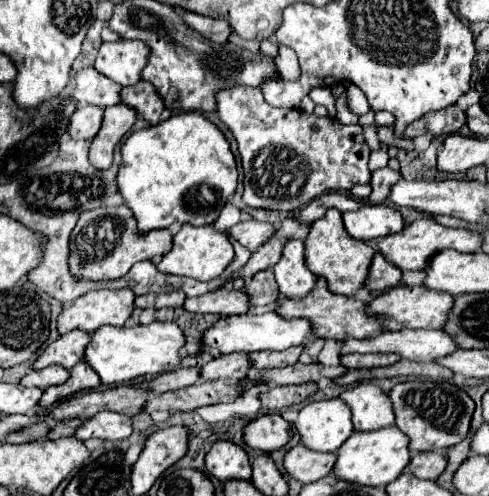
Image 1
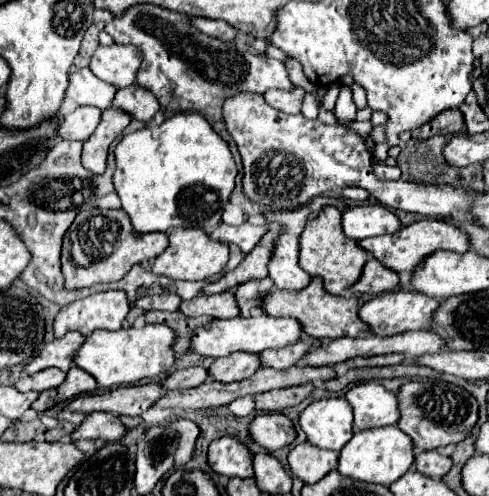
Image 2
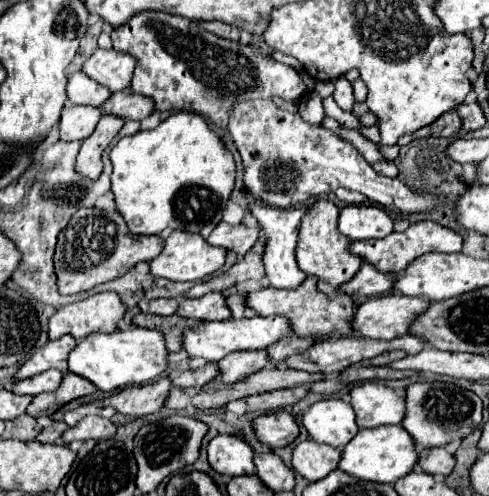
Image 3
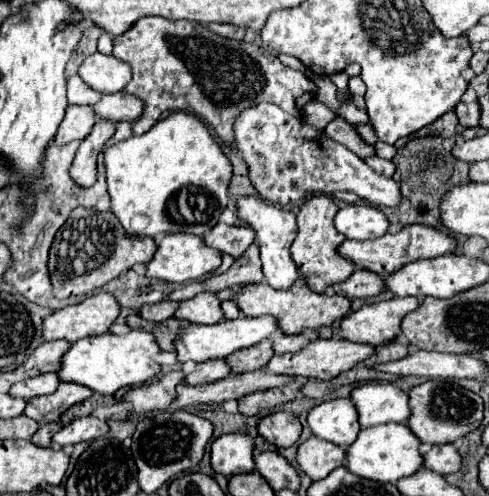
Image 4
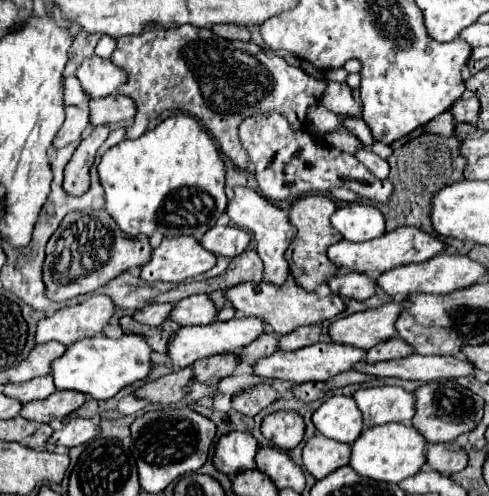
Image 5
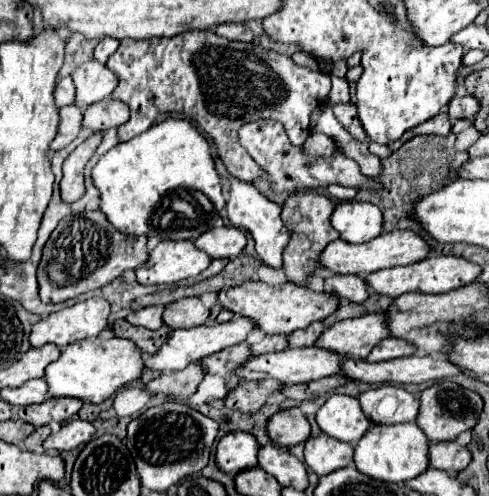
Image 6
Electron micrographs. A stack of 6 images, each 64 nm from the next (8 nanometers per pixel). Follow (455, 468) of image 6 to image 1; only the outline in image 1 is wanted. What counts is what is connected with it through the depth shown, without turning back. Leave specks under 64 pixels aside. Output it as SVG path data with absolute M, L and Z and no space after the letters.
M418 452L410 464L408 464L408 470L418 476L418 478L426 478L426 480L436 480L444 468L446 468L448 460L446 456L438 454L438 452Z

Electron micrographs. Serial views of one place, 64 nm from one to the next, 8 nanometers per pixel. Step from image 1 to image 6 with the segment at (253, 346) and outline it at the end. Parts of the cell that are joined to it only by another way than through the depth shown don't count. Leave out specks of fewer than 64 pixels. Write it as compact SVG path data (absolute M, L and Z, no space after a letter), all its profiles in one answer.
M234 316L230 322L224 324L204 324L204 326L196 326L196 328L186 328L186 330L174 330L170 332L168 340L160 346L160 352L146 356L144 358L144 366L156 372L170 372L170 370L184 370L188 364L202 360L204 356L210 356L214 352L220 352L228 346L240 344L246 340L248 332L254 330L254 324L250 318L242 318L242 316Z

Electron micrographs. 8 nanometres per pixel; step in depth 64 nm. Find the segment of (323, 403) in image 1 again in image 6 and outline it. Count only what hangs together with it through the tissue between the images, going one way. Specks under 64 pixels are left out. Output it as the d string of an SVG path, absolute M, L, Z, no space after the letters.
M344 394L330 396L318 410L316 420L322 432L326 432L328 436L354 444L366 434L366 428L372 426L372 420L364 416L358 398Z

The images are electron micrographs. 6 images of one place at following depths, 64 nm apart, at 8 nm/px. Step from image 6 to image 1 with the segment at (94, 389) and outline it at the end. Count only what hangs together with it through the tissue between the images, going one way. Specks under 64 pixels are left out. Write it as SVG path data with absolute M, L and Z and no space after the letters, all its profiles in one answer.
M152 322L148 326L100 326L86 346L84 362L100 376L102 384L124 384L114 380L134 380L138 376L156 376L174 370L180 364L180 350L184 346L182 330L172 322Z

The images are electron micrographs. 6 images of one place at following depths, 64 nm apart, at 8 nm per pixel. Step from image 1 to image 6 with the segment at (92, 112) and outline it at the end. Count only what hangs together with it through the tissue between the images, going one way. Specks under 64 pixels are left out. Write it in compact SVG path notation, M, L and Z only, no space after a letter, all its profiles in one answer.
M74 104L60 108L60 128L58 128L58 134L52 140L50 148L60 150L60 148L68 146L78 136L80 124L82 124L82 110L80 108L76 108Z

